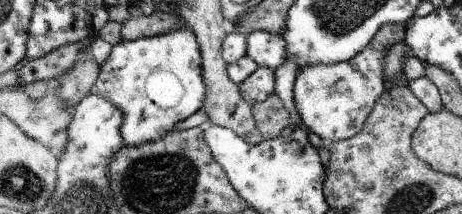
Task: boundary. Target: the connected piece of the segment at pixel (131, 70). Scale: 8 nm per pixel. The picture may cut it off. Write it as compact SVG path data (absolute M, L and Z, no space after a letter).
M188 24L169 34L148 36L134 41L122 40L117 46L113 46L107 60L100 65L100 73L93 89L122 110L125 115L122 139L127 144L139 146L158 141L173 131L179 122L201 111L207 91L200 51L198 39Z

